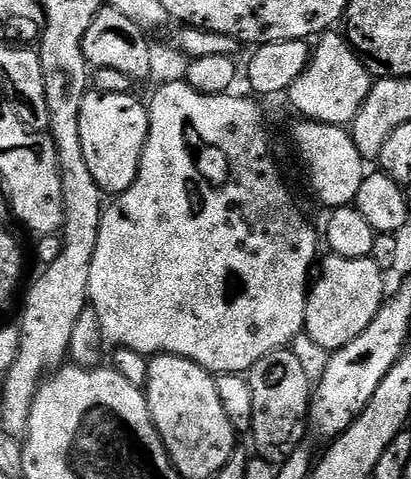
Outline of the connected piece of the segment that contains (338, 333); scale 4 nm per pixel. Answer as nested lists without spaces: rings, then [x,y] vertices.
[[[329,253],[320,260],[321,276],[312,280],[307,297],[307,309],[305,310],[305,330],[304,334],[315,341],[327,352],[335,352],[343,349],[379,313],[381,304],[385,302],[383,287],[383,271],[379,265],[375,265],[372,257],[368,259],[348,259]]]

